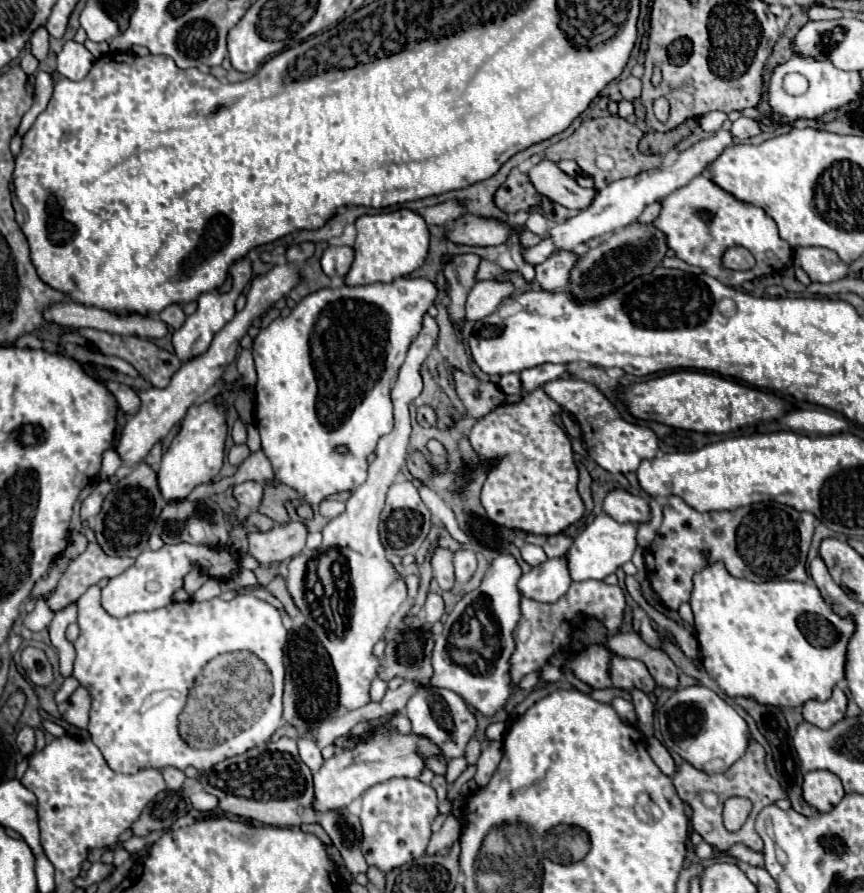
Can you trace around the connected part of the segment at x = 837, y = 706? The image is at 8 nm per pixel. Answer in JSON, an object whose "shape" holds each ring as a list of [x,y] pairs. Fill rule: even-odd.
{"shape":[[[834,688],[834,694],[830,700],[826,702],[820,702],[820,700],[808,700],[804,704],[804,720],[822,728],[822,730],[828,730],[832,724],[840,722],[846,714],[846,694],[840,690],[840,688]]]}

